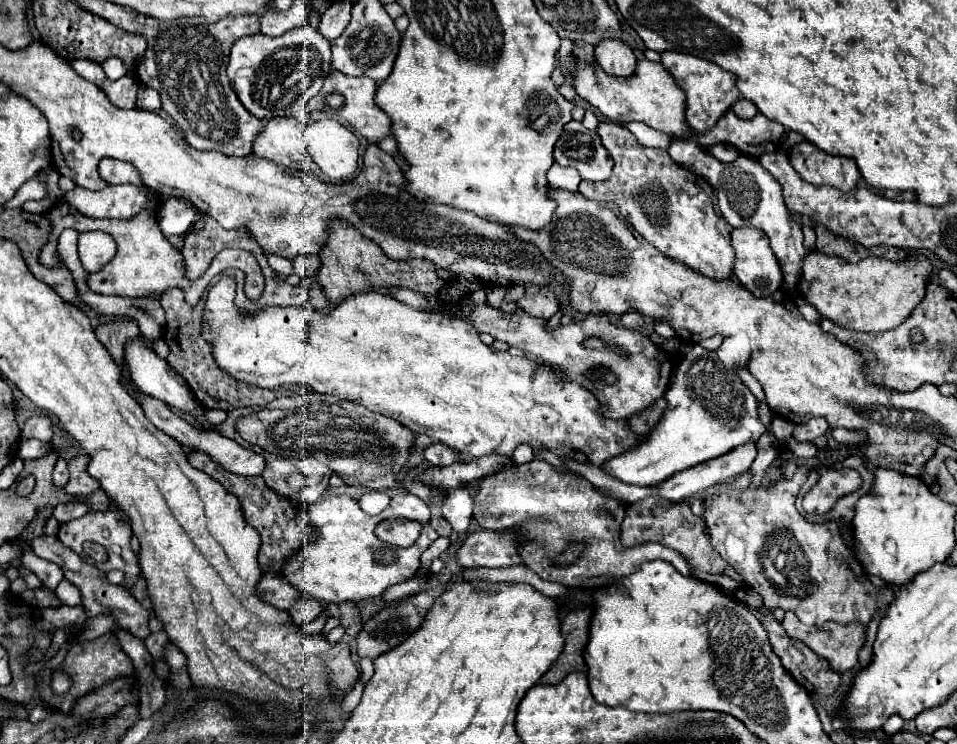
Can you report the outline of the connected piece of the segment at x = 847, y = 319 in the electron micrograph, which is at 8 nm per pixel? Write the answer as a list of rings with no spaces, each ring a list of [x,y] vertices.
[[[811,252],[803,262],[803,274],[797,284],[803,298],[817,308],[821,318],[827,318],[841,328],[849,328],[855,332],[887,332],[891,328],[897,328],[905,318],[911,314],[911,310],[923,300],[925,296],[925,282],[931,272],[931,262],[923,256],[909,256],[905,262],[889,262],[879,256],[869,256],[859,260],[857,264],[849,264],[843,258],[827,256],[821,252]]]

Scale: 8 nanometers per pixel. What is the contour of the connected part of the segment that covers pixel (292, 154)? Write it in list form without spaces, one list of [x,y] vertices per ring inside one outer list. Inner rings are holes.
[[[283,116],[265,122],[263,132],[255,138],[253,152],[305,174],[321,174],[319,166],[311,160],[311,154],[301,142],[301,128],[295,118]]]

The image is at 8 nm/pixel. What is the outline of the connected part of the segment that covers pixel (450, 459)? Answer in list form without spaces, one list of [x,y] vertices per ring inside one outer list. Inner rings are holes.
[[[439,442],[425,448],[423,454],[425,454],[425,458],[431,466],[449,466],[449,464],[457,462],[457,456],[459,456],[457,450],[451,450],[451,448],[447,448],[445,444],[439,444]]]

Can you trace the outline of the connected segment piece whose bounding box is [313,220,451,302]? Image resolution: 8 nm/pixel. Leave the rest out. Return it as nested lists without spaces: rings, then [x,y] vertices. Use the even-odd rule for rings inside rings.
[[[331,220],[331,232],[327,232],[327,244],[319,252],[321,266],[313,276],[317,284],[323,286],[329,302],[341,302],[349,294],[379,290],[387,286],[405,286],[423,294],[439,294],[449,282],[451,274],[445,268],[435,268],[431,260],[387,260],[377,244],[371,244],[365,236],[359,236],[347,220]]]

